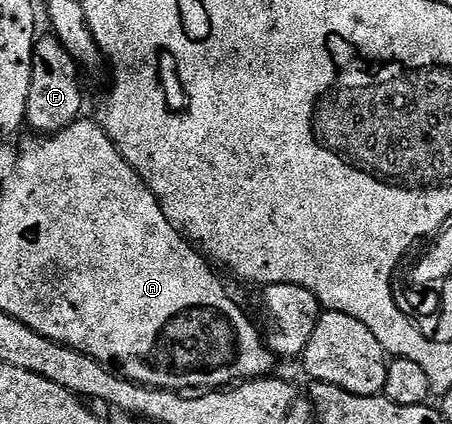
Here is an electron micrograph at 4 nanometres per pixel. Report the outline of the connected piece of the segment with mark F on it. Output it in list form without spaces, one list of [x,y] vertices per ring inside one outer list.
[[[54,36],[40,37],[36,41],[35,51],[33,52],[33,84],[30,88],[26,120],[26,125],[35,129],[32,131],[43,136],[50,136],[64,130],[66,126],[71,126],[74,122],[80,121],[82,114],[79,113],[83,110],[83,86],[79,83],[79,73],[81,73],[79,63],[73,60],[73,56],[69,56],[69,52],[60,44],[58,38]]]

